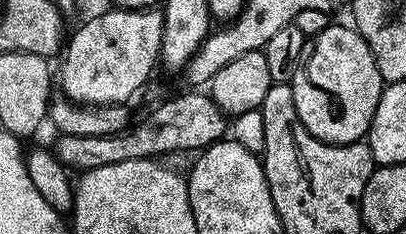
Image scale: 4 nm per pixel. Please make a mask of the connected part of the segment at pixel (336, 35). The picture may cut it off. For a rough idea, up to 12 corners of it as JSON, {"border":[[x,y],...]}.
{"border":[[348,24],[308,38],[293,106],[311,135],[368,134],[383,82]]}

